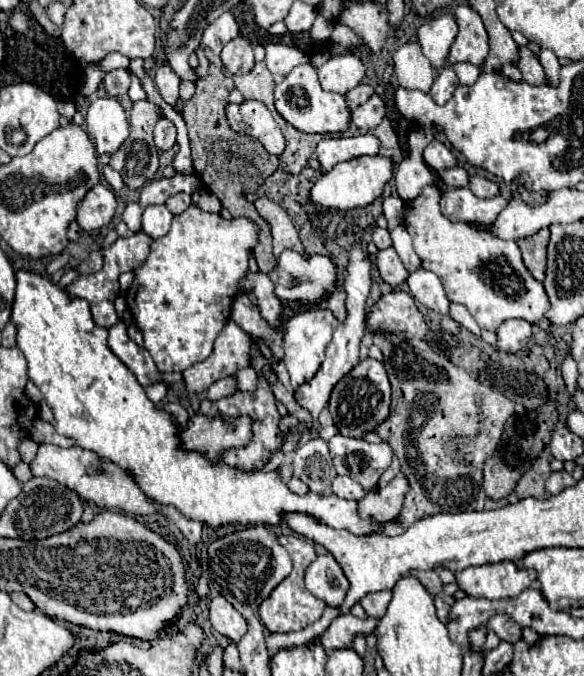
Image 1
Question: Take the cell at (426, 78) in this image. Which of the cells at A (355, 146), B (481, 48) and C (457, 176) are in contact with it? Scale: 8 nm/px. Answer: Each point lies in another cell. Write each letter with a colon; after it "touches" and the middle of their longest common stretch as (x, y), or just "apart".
A: apart
B: apart
C: apart

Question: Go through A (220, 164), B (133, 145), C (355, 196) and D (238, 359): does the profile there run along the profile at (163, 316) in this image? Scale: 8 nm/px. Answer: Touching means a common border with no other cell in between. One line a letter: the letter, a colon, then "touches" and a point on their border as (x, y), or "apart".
A: touches (257, 225)
B: apart
C: apart
D: touches (212, 349)

